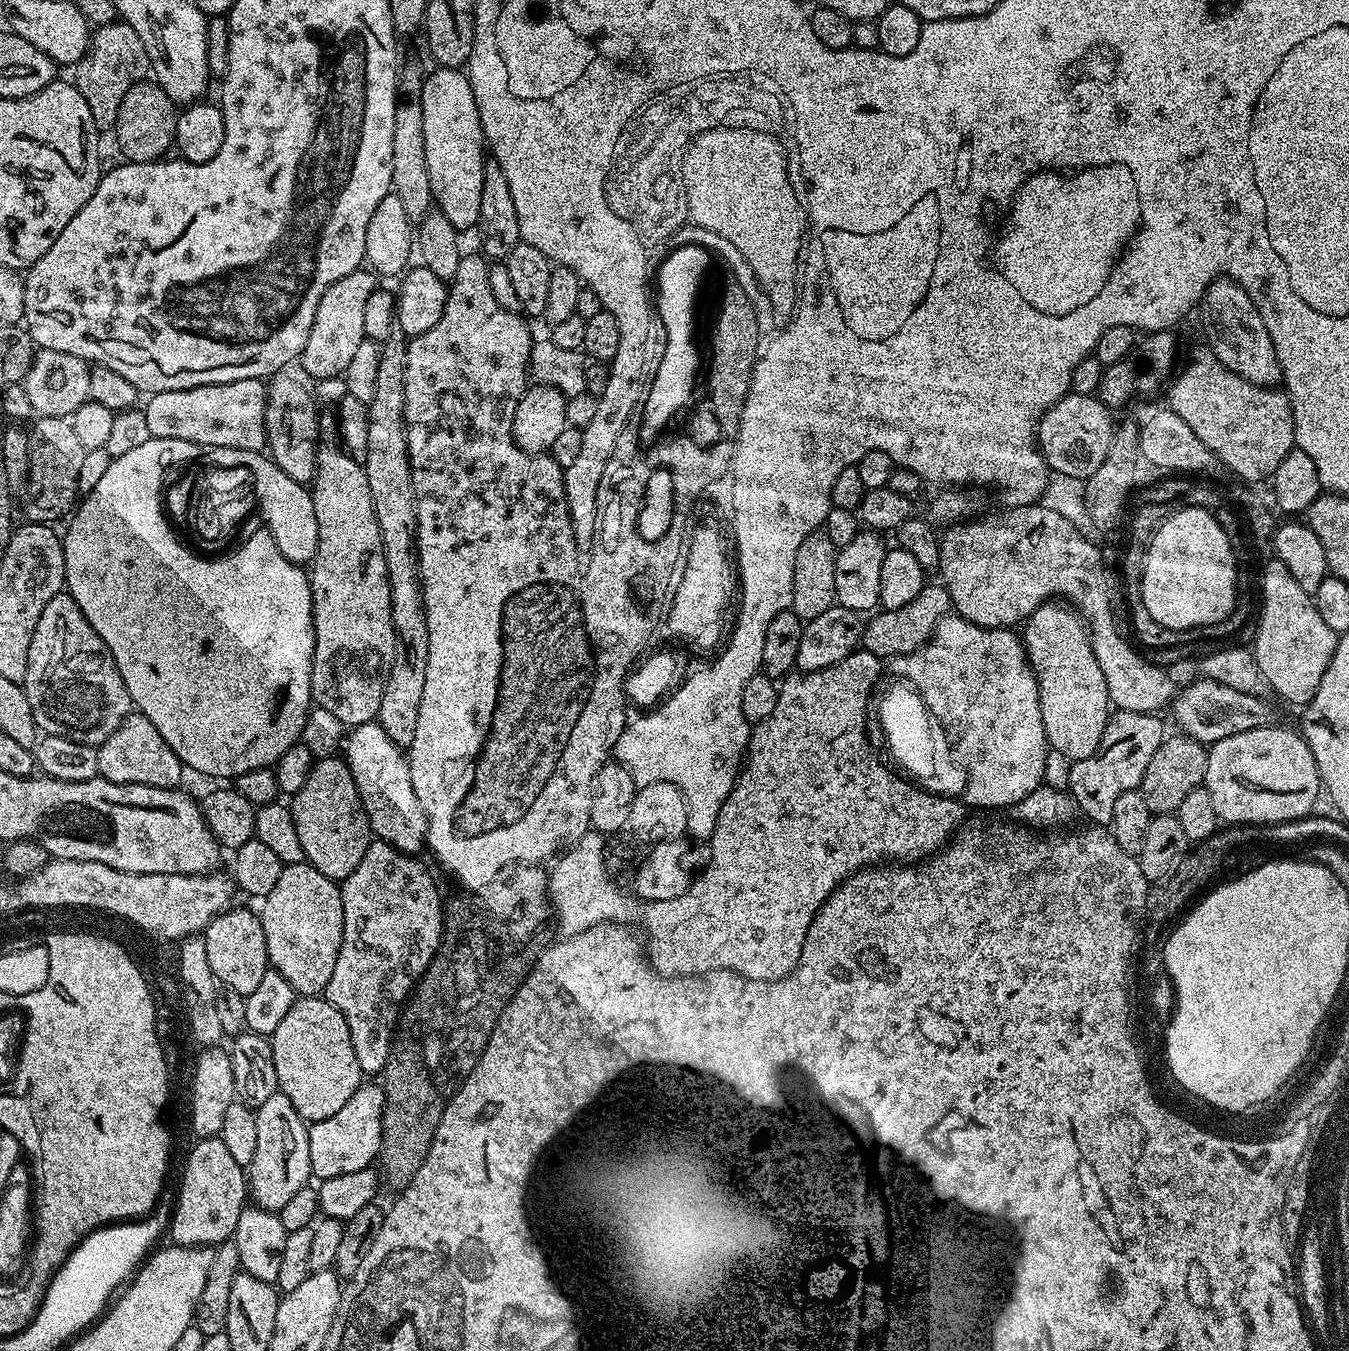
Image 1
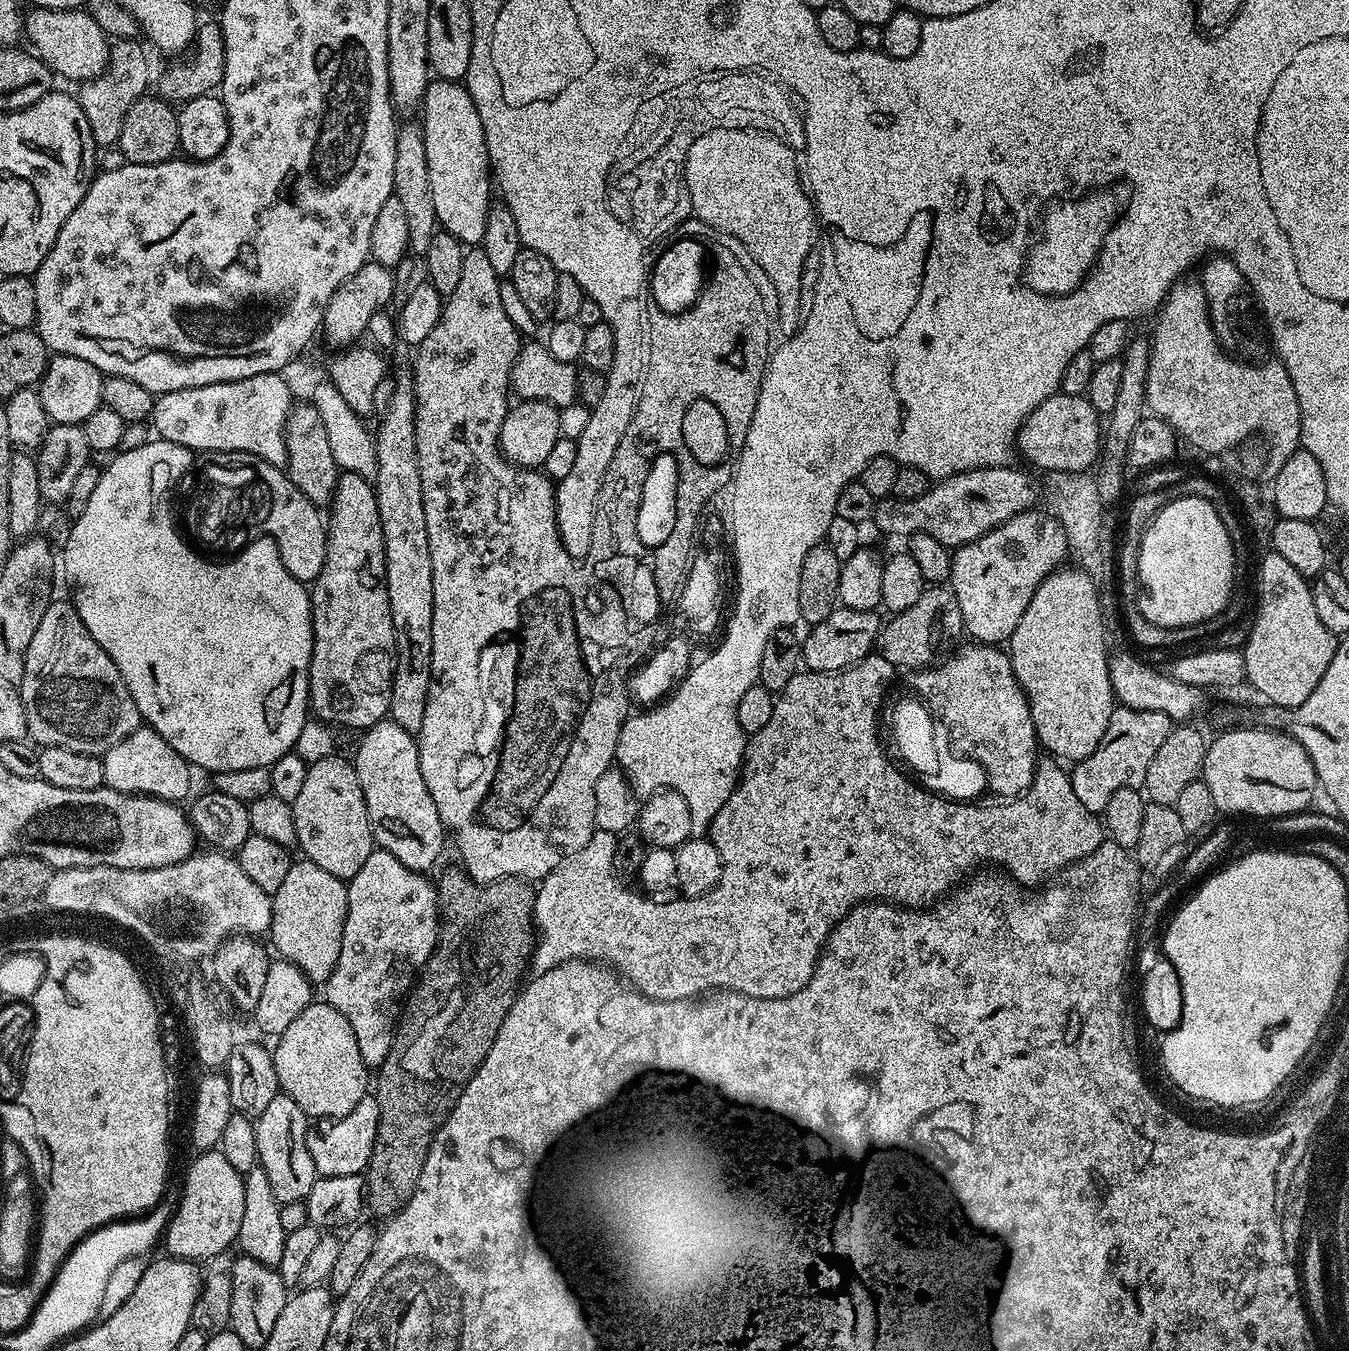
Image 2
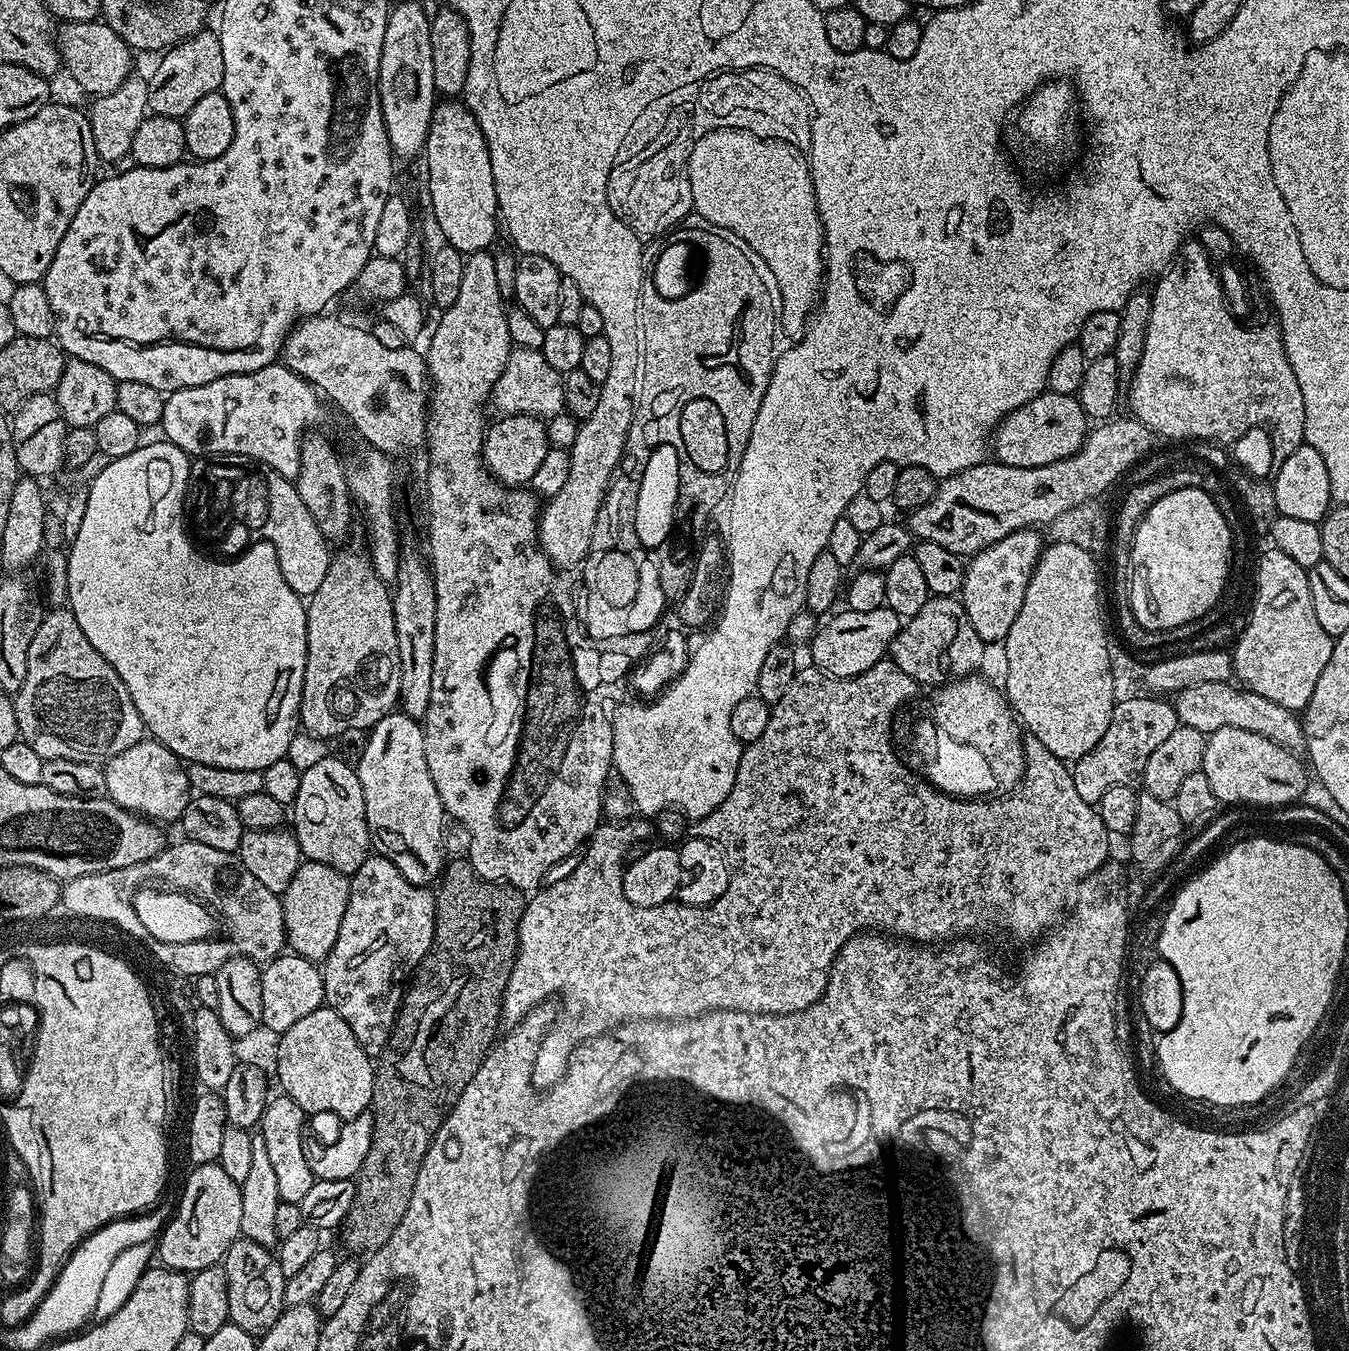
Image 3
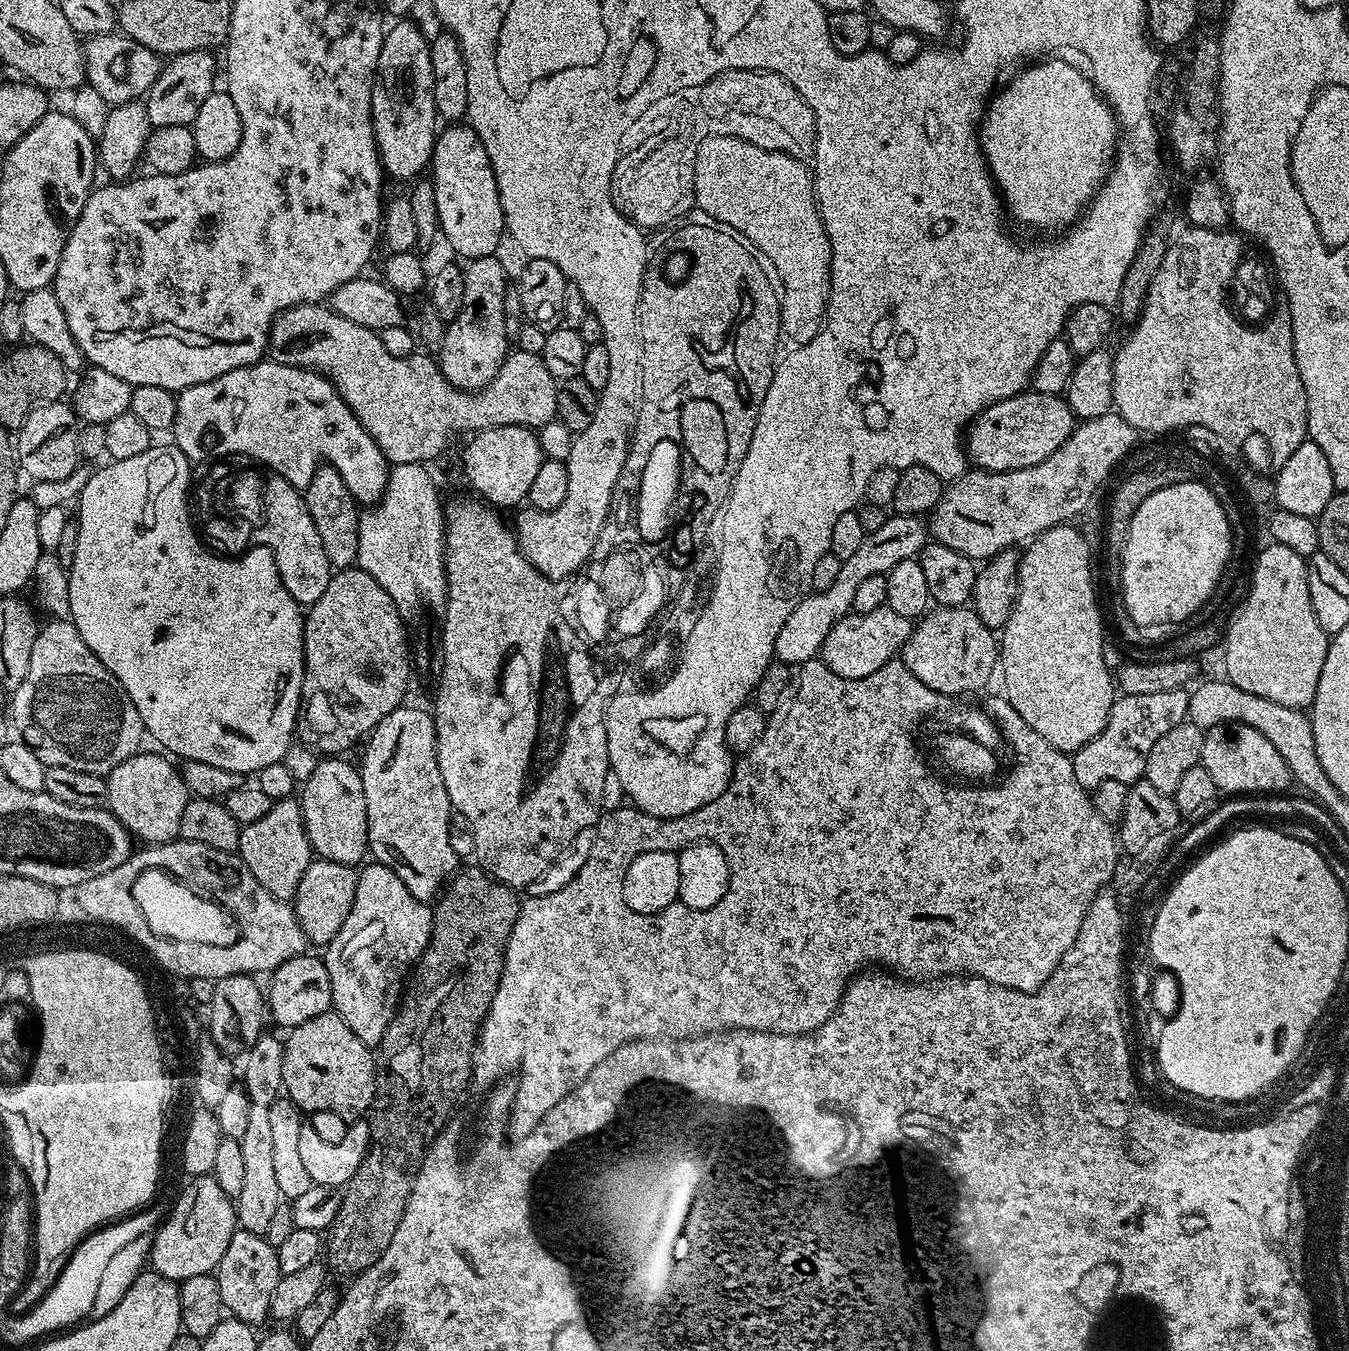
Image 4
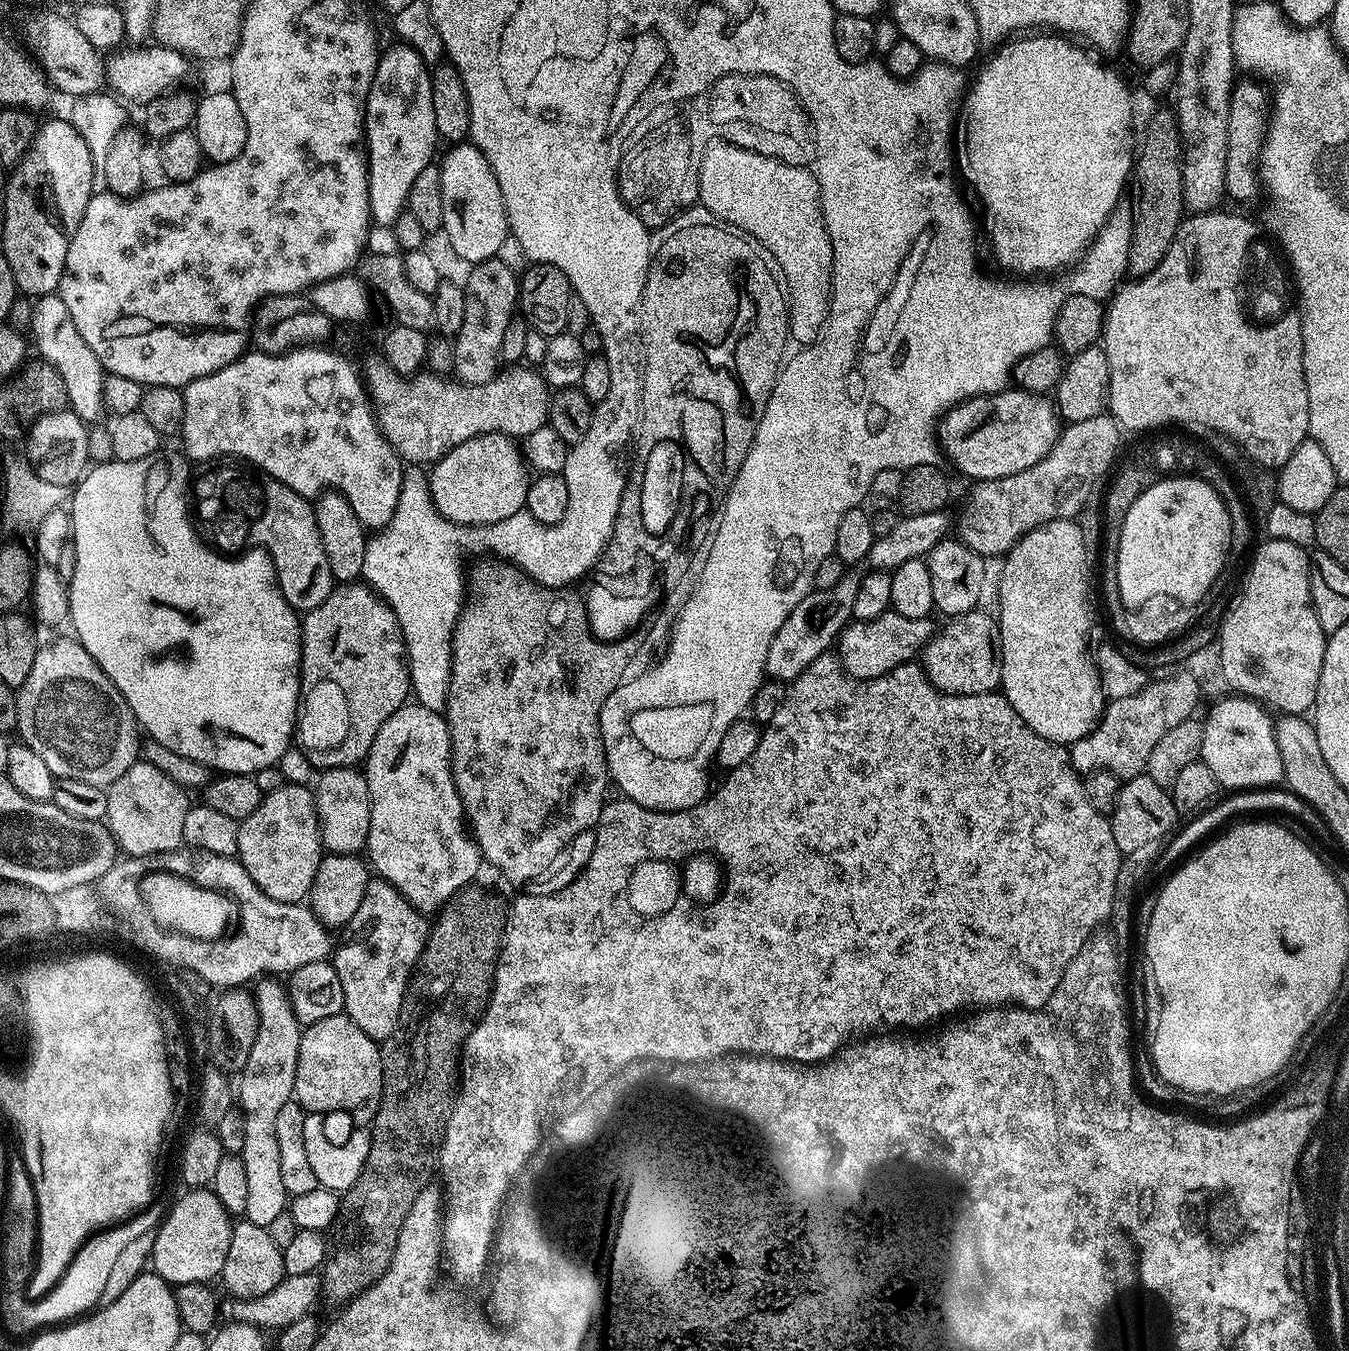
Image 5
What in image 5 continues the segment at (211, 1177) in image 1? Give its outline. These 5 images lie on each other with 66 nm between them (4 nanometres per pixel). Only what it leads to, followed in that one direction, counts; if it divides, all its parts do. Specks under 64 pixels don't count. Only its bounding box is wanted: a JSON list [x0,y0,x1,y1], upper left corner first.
[152,1187,234,1284]

